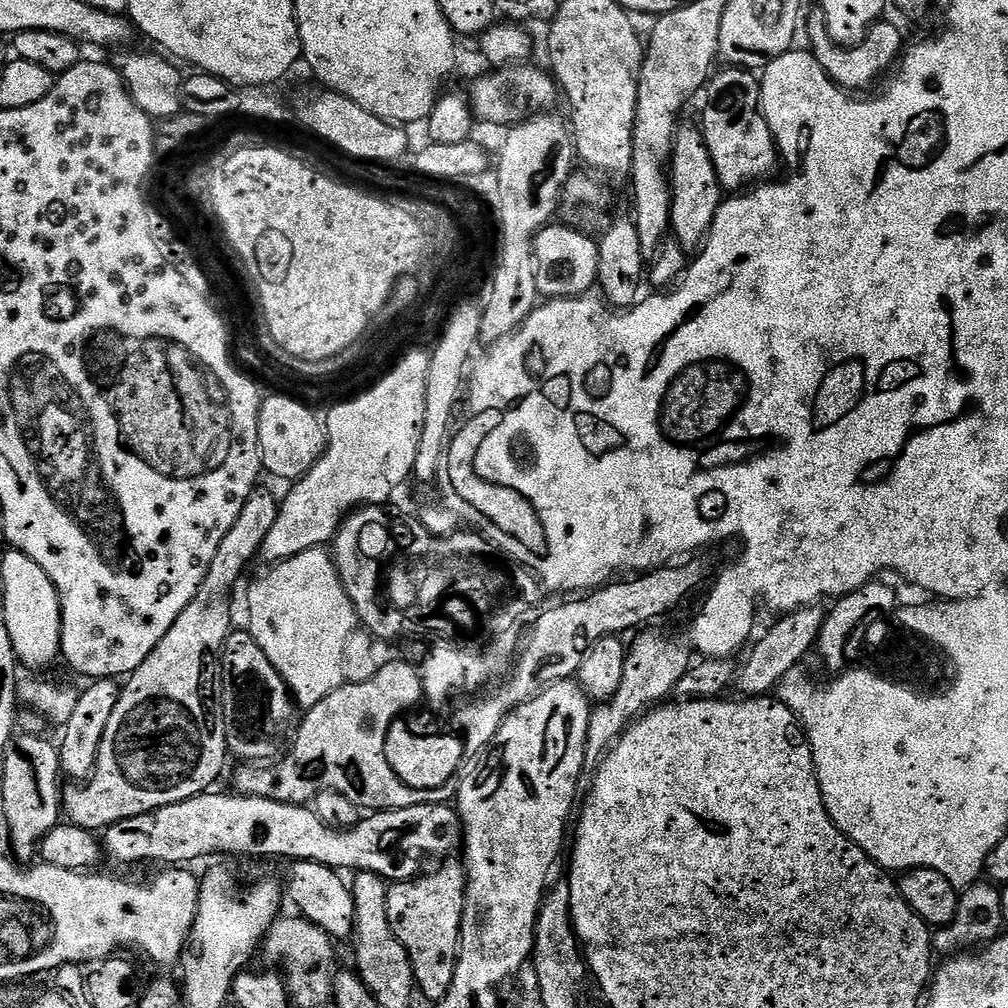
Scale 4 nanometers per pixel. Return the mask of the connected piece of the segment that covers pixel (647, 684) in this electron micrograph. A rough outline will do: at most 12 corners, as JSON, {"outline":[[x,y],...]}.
{"outline":[[660,632],[627,645],[614,698],[593,707],[585,765],[675,693],[689,649]]}

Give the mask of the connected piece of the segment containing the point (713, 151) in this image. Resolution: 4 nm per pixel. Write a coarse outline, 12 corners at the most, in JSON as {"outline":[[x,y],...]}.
{"outline":[[709,76],[704,141],[721,189],[736,194],[778,164],[760,80]]}

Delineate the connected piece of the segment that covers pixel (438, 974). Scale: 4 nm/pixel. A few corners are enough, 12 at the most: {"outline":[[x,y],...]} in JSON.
{"outline":[[459,863],[393,883],[390,930],[415,987],[454,982],[468,882]]}

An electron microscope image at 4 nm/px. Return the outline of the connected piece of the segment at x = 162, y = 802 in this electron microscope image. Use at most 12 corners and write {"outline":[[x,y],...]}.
{"outline":[[260,491],[198,595],[123,681],[63,815],[96,834],[209,791],[230,760],[200,683],[228,588],[280,505]]}

